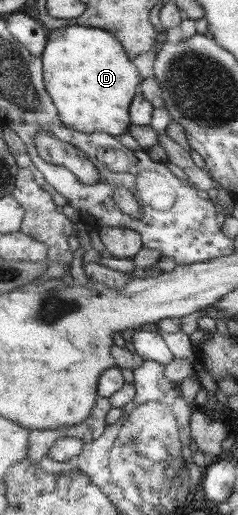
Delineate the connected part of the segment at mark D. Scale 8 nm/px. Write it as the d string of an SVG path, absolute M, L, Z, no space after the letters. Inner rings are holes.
M78 25L47 30L47 35L48 43L42 55L45 85L59 109L63 123L69 129L82 134L103 132L120 137L124 133L129 133L128 129L133 125L130 117L131 105L144 79L127 51L124 50L119 38L104 29Z

